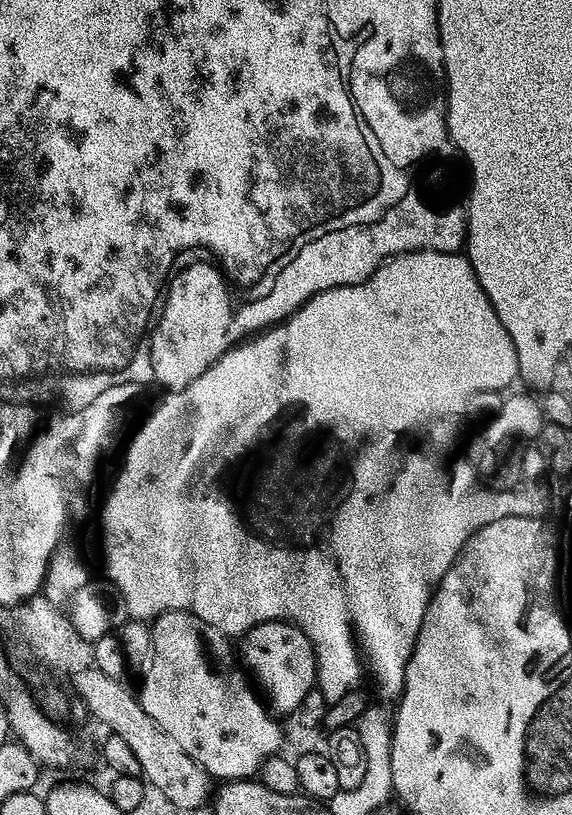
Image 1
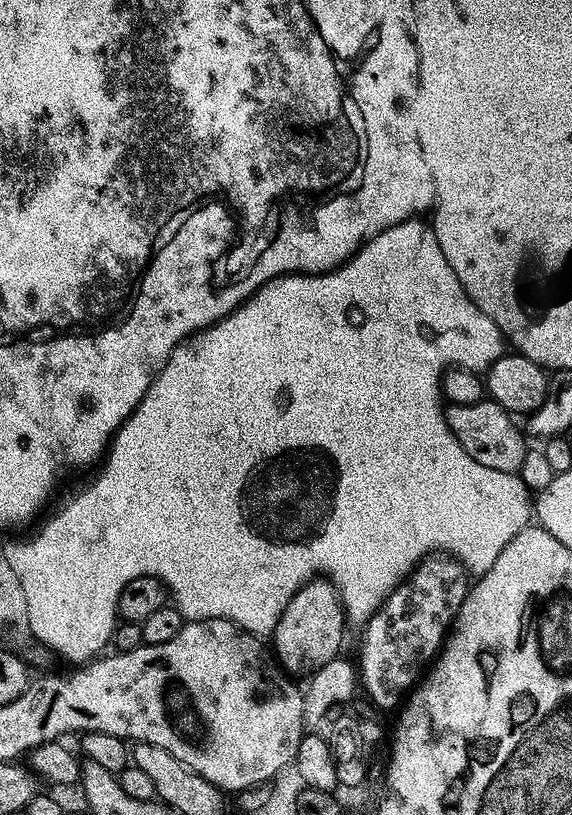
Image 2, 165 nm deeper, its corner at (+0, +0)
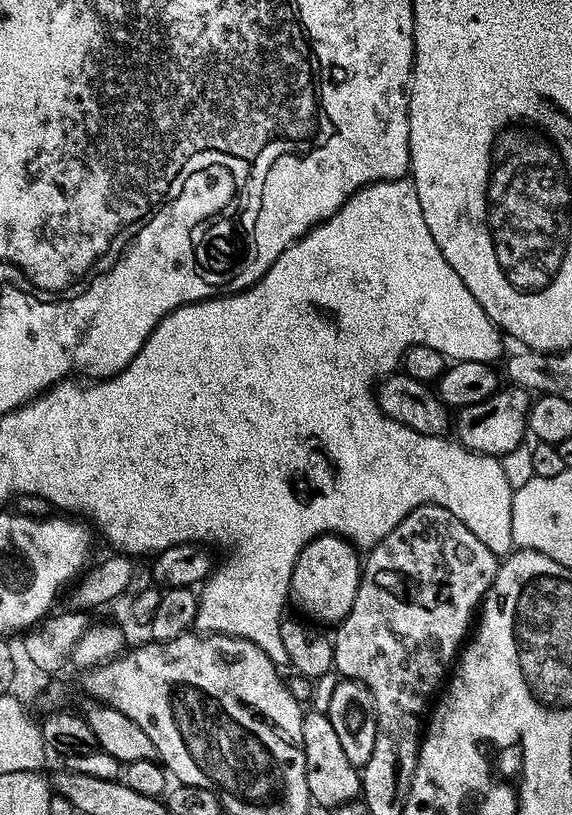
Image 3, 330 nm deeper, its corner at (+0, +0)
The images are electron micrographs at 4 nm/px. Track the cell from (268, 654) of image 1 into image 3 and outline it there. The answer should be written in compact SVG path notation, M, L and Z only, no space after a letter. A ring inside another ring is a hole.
M335 534L317 536L302 550L292 571L291 603L296 603L309 616L309 621L339 625L354 606L361 575L362 556L352 541Z

